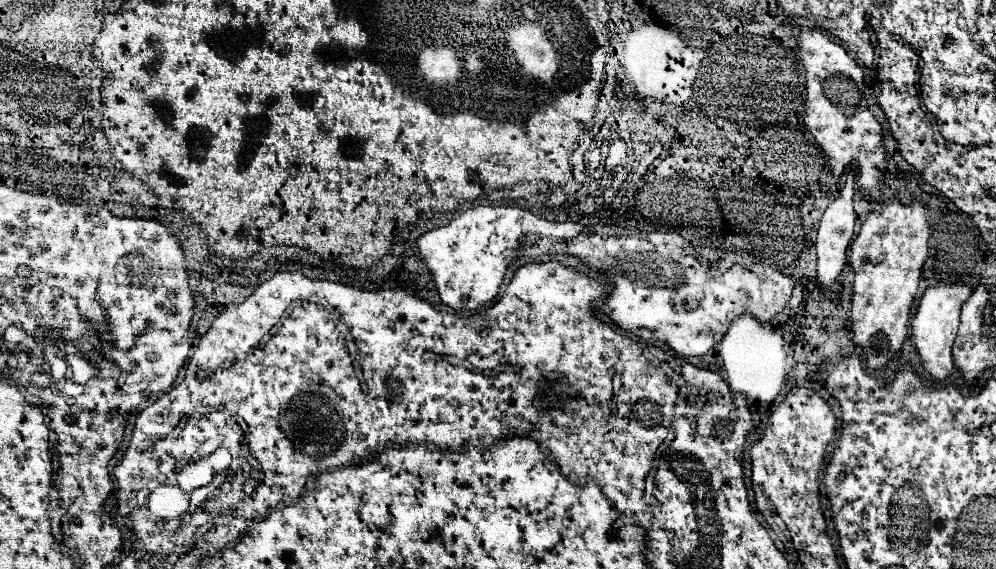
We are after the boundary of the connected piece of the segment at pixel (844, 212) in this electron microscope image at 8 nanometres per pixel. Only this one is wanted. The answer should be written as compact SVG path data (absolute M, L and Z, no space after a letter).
M849 174L845 186L839 190L839 196L829 204L829 208L825 210L823 220L819 224L819 232L817 232L817 240L815 240L815 248L817 248L817 280L825 290L835 282L835 278L843 270L845 258L847 258L847 248L849 248L849 244L853 240L853 226L855 226L853 196L855 196L855 176Z

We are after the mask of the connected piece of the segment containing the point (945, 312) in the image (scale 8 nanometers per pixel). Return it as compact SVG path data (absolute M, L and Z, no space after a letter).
M939 282L939 284L927 288L923 298L919 300L917 314L911 322L911 338L913 338L913 344L917 346L923 368L935 380L945 380L953 370L951 346L953 346L953 340L955 340L957 328L959 328L959 310L961 310L961 304L971 296L971 292L973 292L973 288L969 284Z

